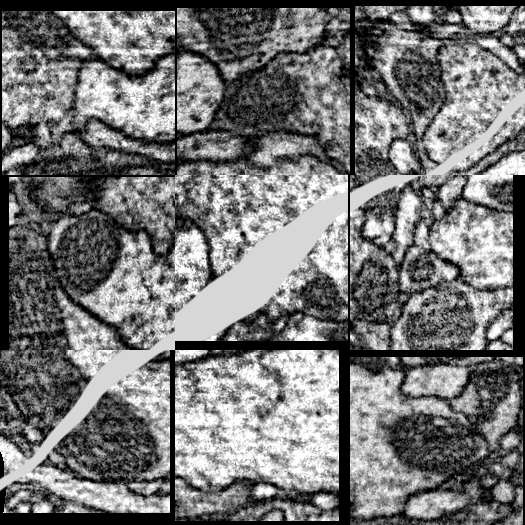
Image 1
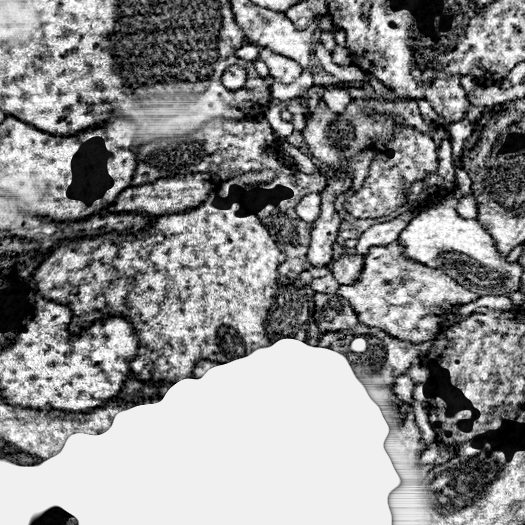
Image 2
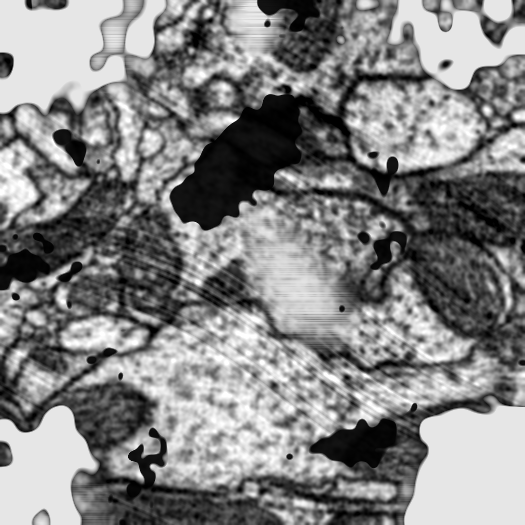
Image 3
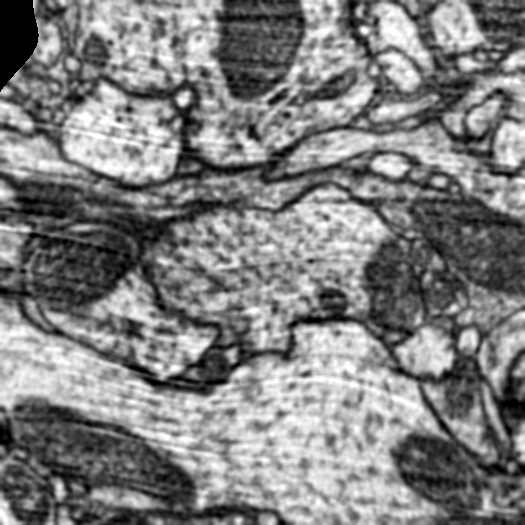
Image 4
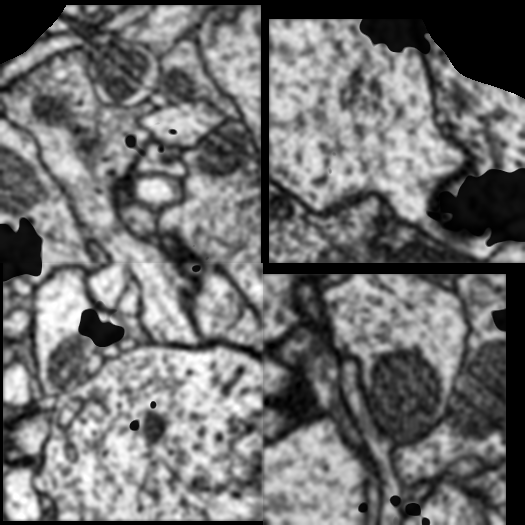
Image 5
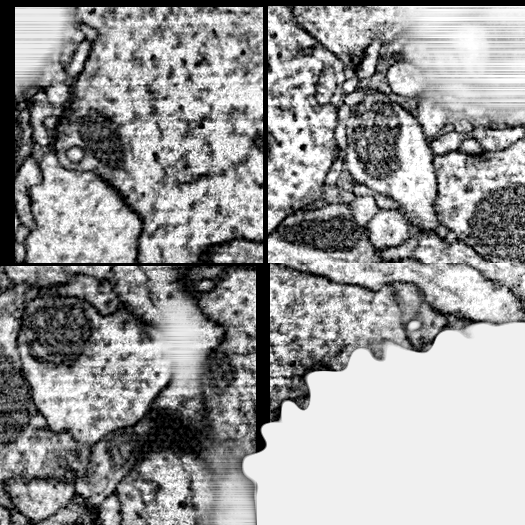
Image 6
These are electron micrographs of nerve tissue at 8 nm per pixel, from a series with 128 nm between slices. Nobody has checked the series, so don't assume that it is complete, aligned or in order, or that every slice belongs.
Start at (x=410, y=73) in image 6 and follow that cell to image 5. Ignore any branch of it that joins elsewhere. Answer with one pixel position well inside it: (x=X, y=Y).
(x=13, y=390)

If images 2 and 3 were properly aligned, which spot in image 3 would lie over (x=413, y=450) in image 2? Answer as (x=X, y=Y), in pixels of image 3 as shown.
(x=34, y=384)

